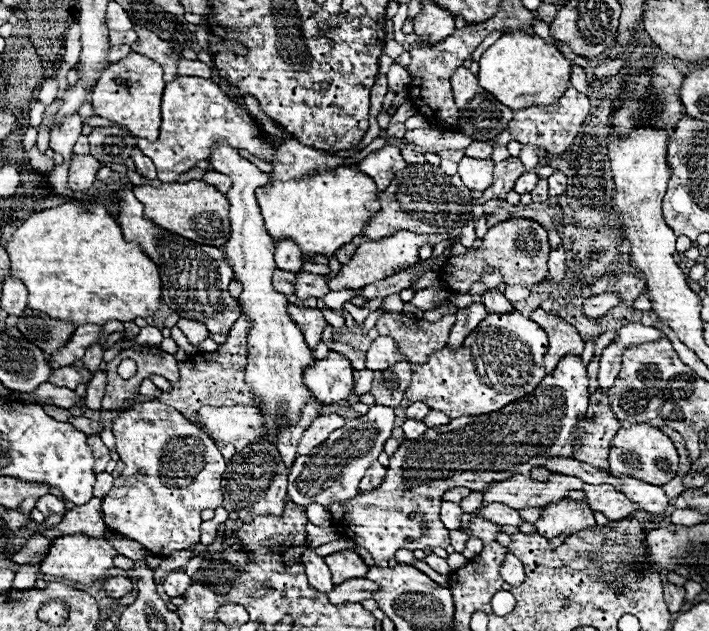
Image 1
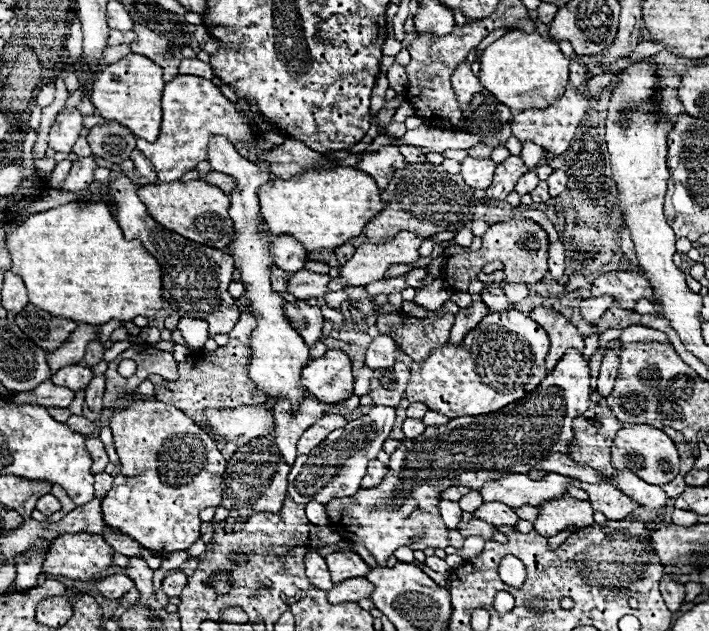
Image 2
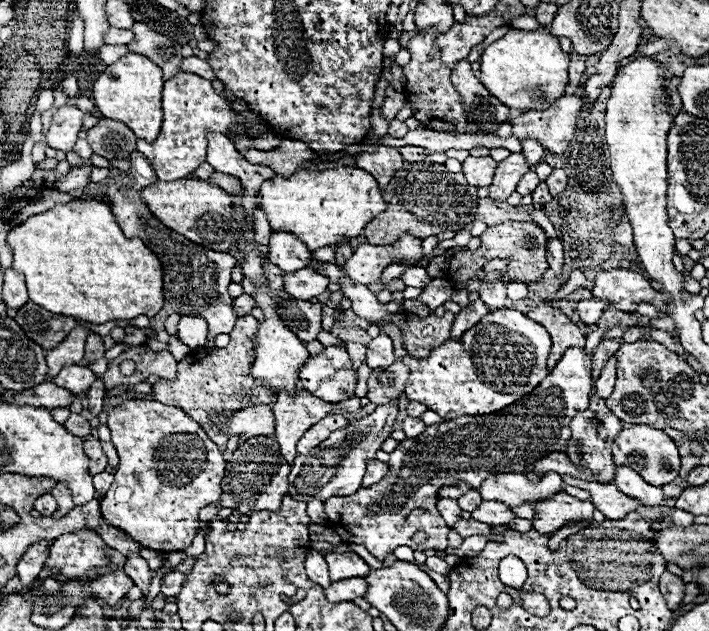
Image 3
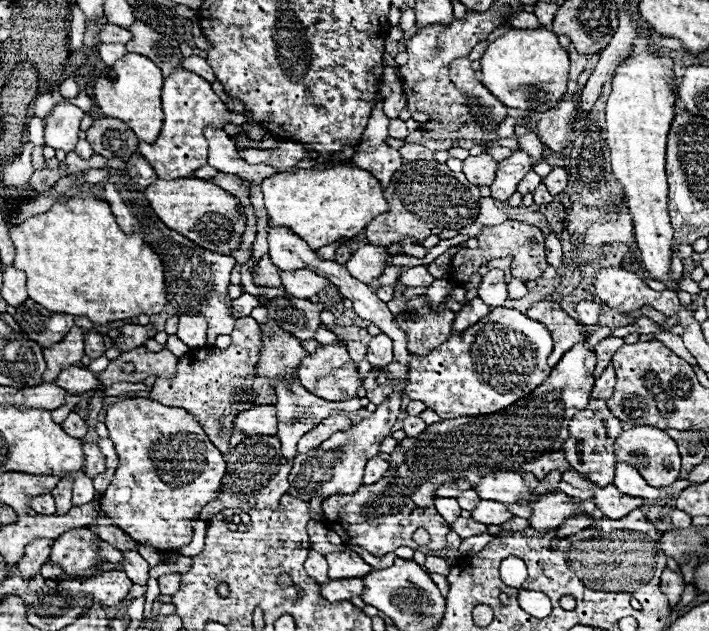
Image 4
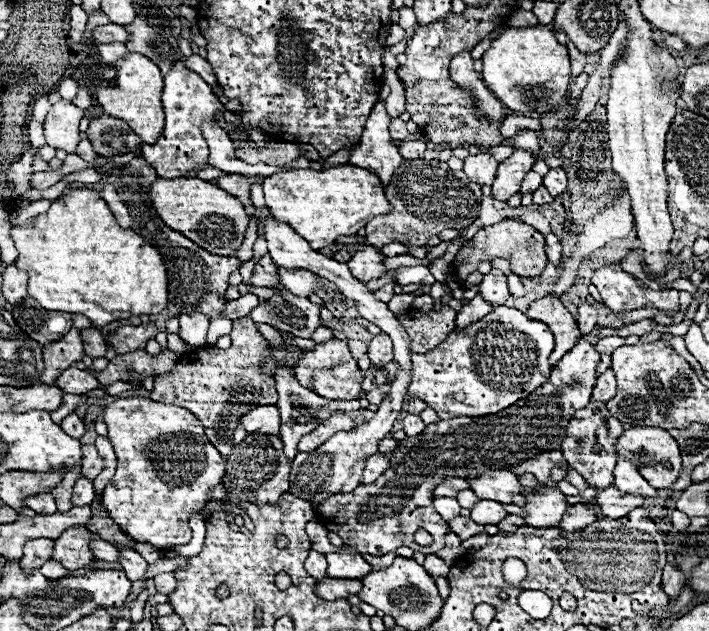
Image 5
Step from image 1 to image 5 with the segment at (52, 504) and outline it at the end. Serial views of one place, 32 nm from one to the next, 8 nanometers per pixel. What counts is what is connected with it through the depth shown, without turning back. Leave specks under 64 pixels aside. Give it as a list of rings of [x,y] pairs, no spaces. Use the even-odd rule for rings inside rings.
[[[52,494],[30,496],[26,506],[32,508],[36,514],[54,514],[56,512],[56,504],[54,504],[54,496]]]

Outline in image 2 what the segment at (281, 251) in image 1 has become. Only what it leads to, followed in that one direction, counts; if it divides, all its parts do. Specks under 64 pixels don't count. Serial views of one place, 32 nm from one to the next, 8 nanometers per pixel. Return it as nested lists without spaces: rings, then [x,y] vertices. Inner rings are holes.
[[[292,236],[272,238],[272,258],[274,264],[286,272],[298,272],[306,264],[306,252],[296,240],[292,240]]]

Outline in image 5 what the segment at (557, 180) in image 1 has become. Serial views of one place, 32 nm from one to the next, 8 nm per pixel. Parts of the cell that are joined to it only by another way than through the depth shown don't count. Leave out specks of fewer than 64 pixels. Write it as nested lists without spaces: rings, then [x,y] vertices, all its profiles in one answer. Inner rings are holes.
[[[552,168],[546,176],[544,176],[544,186],[548,188],[548,192],[552,196],[558,196],[568,184],[568,178],[566,178],[566,172],[562,168]]]

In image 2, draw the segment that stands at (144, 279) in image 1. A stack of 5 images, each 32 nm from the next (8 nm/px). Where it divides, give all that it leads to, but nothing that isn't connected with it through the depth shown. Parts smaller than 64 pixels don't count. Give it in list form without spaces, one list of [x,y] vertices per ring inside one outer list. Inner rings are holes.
[[[70,202],[32,214],[6,238],[6,246],[12,258],[10,270],[16,276],[22,276],[28,288],[30,304],[52,316],[70,318],[78,324],[106,324],[108,320],[126,322],[136,316],[150,318],[162,308],[160,266],[152,256],[148,256],[140,240],[124,240],[124,234],[106,204]]]

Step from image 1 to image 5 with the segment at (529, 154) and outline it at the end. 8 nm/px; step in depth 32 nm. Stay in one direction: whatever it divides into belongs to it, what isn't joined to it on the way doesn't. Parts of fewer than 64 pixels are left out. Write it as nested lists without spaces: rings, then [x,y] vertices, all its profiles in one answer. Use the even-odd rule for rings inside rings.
[[[524,130],[524,132],[518,132],[516,136],[512,136],[512,140],[514,140],[514,146],[516,148],[526,148],[538,160],[538,156],[540,156],[540,140],[538,140],[536,132]]]

